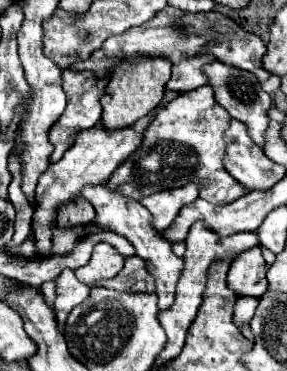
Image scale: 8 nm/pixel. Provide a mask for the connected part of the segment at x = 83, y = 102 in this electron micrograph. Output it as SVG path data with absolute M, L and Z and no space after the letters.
M64 70L62 72L62 88L66 92L66 110L64 114L58 118L56 124L52 124L50 132L48 132L48 138L50 138L50 144L54 146L54 152L50 156L50 164L58 162L62 158L62 154L72 148L76 136L80 130L88 130L88 128L94 128L100 124L100 114L102 114L102 108L100 108L100 96L104 94L104 88L106 88L106 82L108 80L96 80L90 72L72 72L72 70Z

